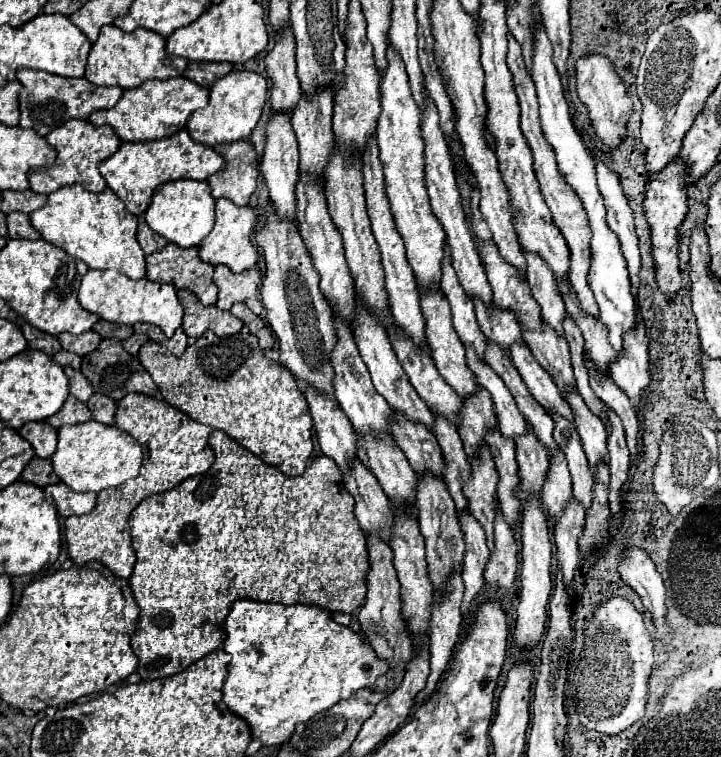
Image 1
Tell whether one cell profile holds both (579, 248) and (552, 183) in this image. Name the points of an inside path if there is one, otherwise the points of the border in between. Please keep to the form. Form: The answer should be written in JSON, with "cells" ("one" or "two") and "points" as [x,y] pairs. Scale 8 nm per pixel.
{"cells":"one","points":[[561,208]]}

